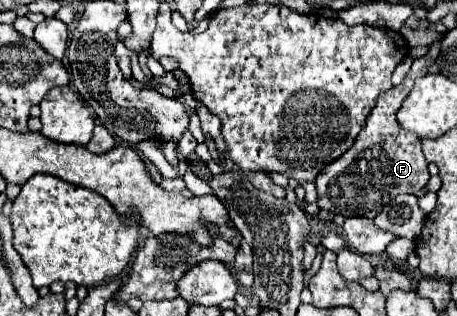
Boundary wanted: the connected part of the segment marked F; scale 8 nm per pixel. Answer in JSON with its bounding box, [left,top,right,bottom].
[314,42,440,218]

